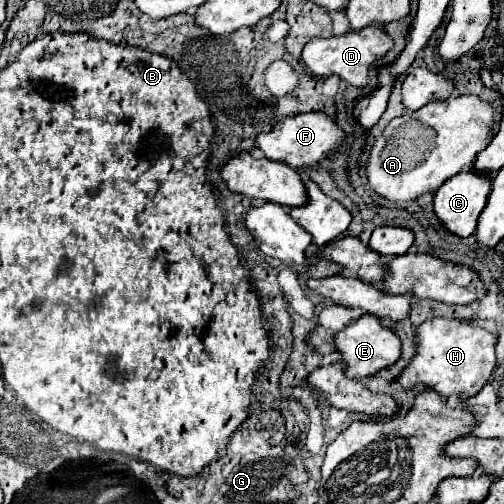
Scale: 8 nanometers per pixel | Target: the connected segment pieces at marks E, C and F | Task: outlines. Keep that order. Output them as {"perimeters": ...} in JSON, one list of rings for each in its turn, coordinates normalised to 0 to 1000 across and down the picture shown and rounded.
{"perimeters":[[[[722,623],[706,639],[671,655],[663,663],[663,690],[667,690],[667,698],[679,702],[679,718],[687,722],[683,746],[706,750],[706,754],[746,742],[754,730],[786,718],[794,706],[794,683],[790,683],[790,671],[782,667],[782,659],[774,659],[770,647],[754,647],[750,631],[734,627],[734,623]]],[[[913,341],[901,353],[885,357],[861,385],[861,425],[873,437],[873,444],[901,468],[925,472],[940,464],[948,429],[956,413],[964,409],[964,393],[972,385],[972,353],[968,349],[948,349],[944,341]]],[[[607,222],[567,230],[563,238],[548,242],[548,250],[536,262],[512,266],[508,290],[524,302],[532,317],[560,321],[579,333],[599,333],[599,329],[631,329],[631,321],[647,313],[659,302],[659,294],[667,294],[679,278],[683,262],[663,246],[659,234],[651,234],[643,222]]]]}

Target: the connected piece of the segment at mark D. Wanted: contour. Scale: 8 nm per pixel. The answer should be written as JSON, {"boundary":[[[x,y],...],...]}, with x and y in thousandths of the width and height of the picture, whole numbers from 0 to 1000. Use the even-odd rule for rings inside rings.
{"boundary":[[[726,52],[710,63],[690,63],[683,71],[659,71],[659,75],[623,75],[615,79],[599,99],[599,127],[611,135],[619,151],[655,151],[667,147],[679,159],[687,159],[694,171],[726,171],[730,163],[730,139],[746,127],[754,111],[762,111],[778,91],[778,75],[750,52]]]}

